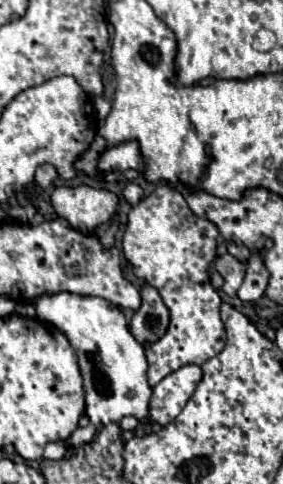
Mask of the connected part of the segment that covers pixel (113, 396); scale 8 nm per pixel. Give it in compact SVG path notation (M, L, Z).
M60 291L54 295L40 295L32 301L36 315L46 323L52 323L58 331L68 335L84 375L86 389L86 415L90 417L90 425L84 429L76 429L70 437L74 447L92 441L98 427L108 423L118 423L122 417L134 415L140 421L148 423L148 403L152 389L146 381L146 357L144 347L132 337L128 329L128 321L124 313L100 297L86 297L78 293Z

